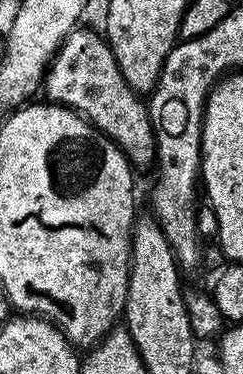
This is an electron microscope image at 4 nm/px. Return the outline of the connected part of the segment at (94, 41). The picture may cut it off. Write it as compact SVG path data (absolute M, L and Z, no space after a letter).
M83 26L70 31L59 52L51 58L41 84L42 94L47 94L44 96L50 102L69 107L88 119L120 147L136 168L154 164L155 130L146 102L125 81L106 38Z

